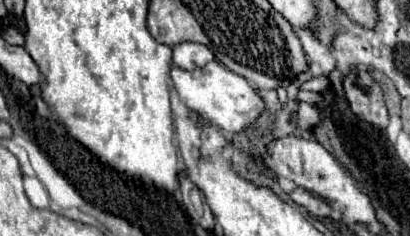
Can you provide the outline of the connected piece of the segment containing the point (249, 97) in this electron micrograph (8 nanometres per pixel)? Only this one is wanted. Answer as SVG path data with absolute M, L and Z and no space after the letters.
M209 61L205 67L193 69L193 71L183 71L183 69L173 67L171 69L171 79L173 79L173 87L175 87L179 99L189 109L197 111L203 119L215 123L217 127L221 127L229 133L245 131L265 111L265 101L257 95L255 87L245 77L225 69L217 61Z

